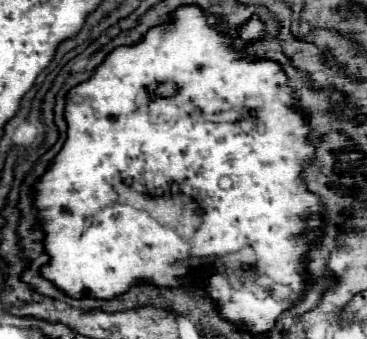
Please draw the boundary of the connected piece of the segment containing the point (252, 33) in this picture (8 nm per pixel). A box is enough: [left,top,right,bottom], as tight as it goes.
[240,16,264,42]

